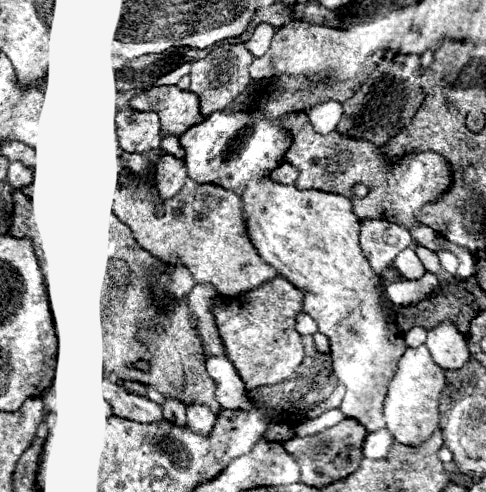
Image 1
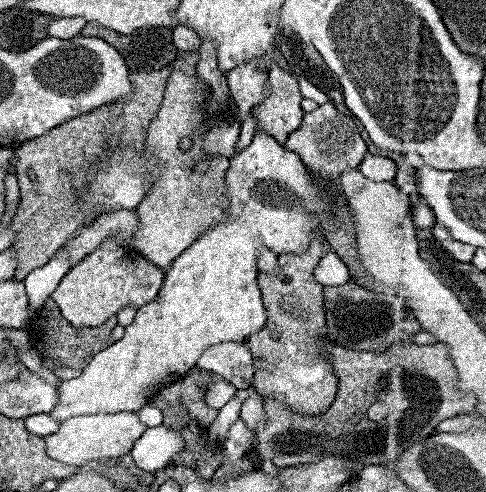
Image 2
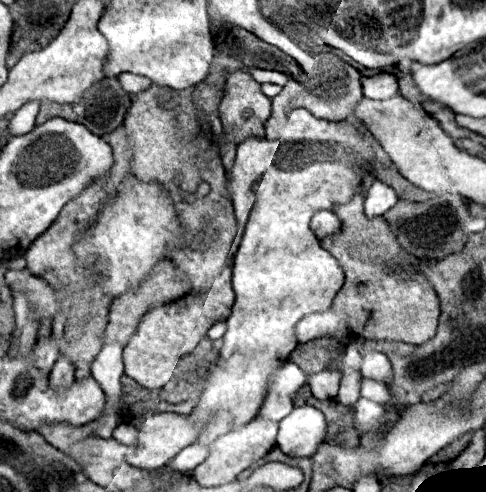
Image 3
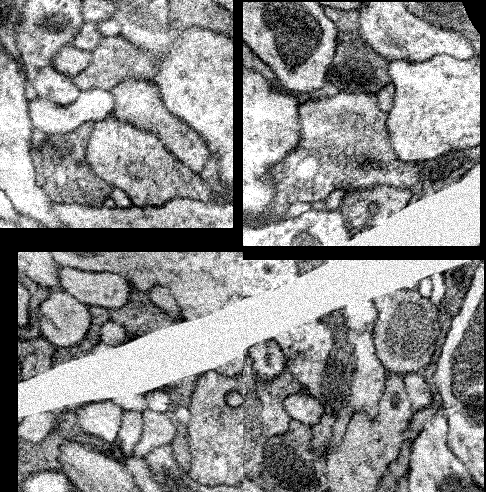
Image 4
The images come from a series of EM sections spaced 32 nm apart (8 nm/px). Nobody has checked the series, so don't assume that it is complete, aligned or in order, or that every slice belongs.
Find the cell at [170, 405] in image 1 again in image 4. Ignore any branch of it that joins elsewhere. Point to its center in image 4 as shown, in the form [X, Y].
[87, 38]

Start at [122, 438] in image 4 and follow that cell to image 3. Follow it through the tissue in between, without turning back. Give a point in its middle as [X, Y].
[373, 391]

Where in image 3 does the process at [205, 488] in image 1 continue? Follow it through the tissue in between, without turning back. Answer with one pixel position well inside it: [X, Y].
[62, 437]

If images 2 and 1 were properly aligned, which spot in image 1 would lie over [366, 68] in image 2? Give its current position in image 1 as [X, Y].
[176, 17]

